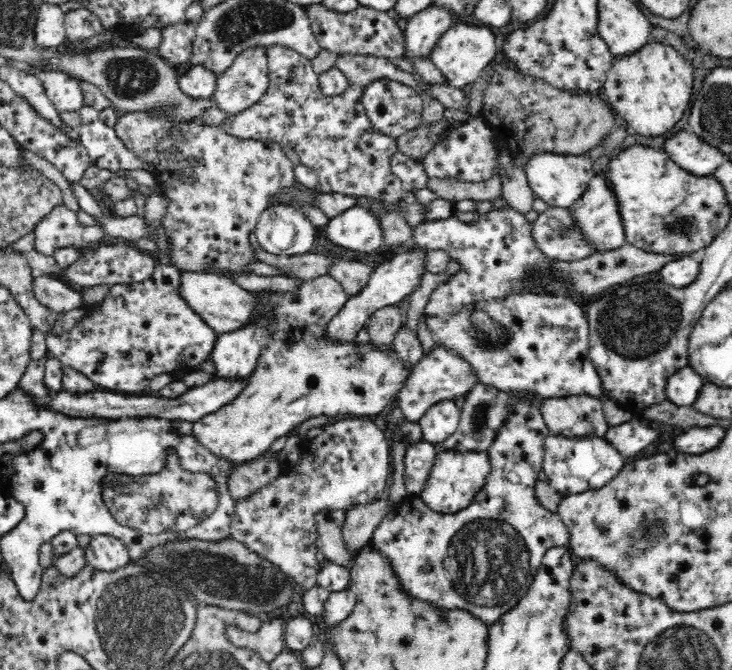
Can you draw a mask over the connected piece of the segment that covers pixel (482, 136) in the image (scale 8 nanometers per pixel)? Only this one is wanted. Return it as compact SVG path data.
M480 115L469 123L458 124L454 129L451 129L442 139L442 142L438 142L438 144L420 160L428 178L456 178L467 183L477 183L488 180L498 174L497 141L494 139L490 127L491 126L484 121Z

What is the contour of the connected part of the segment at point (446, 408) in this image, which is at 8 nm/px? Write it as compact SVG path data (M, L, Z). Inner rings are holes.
M445 400L431 406L416 423L420 427L422 440L436 446L457 431L461 407L453 400Z

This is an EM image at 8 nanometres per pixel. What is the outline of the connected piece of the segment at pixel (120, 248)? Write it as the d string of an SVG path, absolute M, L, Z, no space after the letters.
M98 244L94 249L86 250L79 260L64 270L62 276L76 286L87 288L95 285L138 284L152 277L157 266L152 257L124 244Z

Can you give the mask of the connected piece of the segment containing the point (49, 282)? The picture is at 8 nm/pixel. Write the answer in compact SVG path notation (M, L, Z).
M36 275L34 295L42 305L60 314L73 309L88 307L88 302L84 300L83 293L48 275Z

